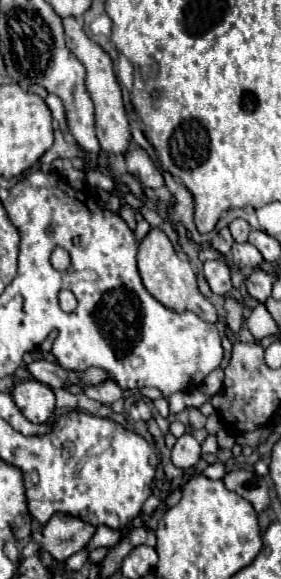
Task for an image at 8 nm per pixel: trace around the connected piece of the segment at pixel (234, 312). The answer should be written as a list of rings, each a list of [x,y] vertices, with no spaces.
[[[227,298],[225,302],[225,312],[227,312],[227,324],[229,324],[229,330],[237,336],[239,328],[241,328],[241,322],[243,322],[243,304],[239,304],[237,300],[233,298]]]

